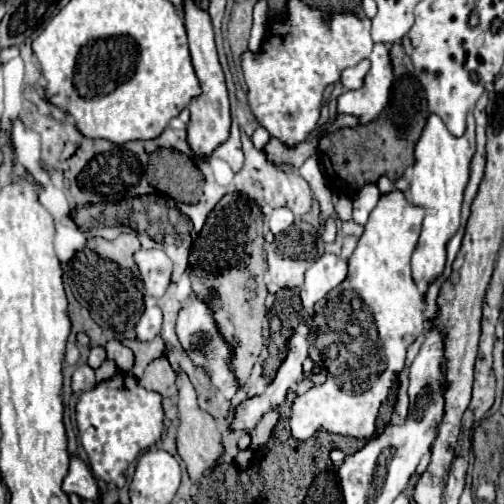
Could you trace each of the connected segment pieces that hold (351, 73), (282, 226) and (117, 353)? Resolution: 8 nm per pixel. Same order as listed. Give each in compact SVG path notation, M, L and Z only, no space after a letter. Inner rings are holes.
M364 59L360 61L358 65L354 67L348 67L346 73L342 73L342 83L348 87L348 89L356 89L356 87L362 87L364 83L364 77L370 69L370 59Z
M274 209L268 225L270 225L270 231L272 231L274 235L278 235L278 233L286 231L292 223L294 223L292 211L288 211L288 209Z
M112 339L104 345L104 349L106 349L106 359L108 361L114 361L122 371L130 371L134 357L132 357L132 351L126 345Z

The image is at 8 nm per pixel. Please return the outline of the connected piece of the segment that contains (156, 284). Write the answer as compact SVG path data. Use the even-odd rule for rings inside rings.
M140 249L134 255L134 261L140 269L148 295L162 297L168 289L172 273L172 261L168 259L168 255L164 255L164 251L160 249Z

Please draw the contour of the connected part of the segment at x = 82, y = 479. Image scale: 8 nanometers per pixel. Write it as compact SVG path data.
M72 457L72 461L70 461L70 471L64 477L62 489L66 493L76 493L82 499L92 501L92 503L100 501L100 489L96 485L90 469L84 465L82 459L76 459L76 457Z

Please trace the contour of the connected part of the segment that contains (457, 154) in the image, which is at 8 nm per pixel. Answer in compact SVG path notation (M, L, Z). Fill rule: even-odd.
M430 113L422 135L414 147L414 165L412 165L412 183L410 183L410 199L412 203L420 203L426 207L426 215L422 221L422 231L412 253L412 277L414 281L432 283L444 269L446 263L446 243L460 227L460 207L462 207L462 193L468 183L470 173L470 159L476 151L474 141L474 115L468 113L466 131L464 135L452 135L444 121Z

